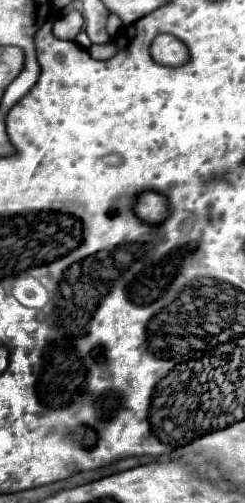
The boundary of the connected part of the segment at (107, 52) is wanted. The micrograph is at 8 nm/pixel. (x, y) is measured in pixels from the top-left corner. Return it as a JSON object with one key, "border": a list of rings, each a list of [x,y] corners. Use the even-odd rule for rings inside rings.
{"border":[[[110,40],[110,42],[106,42],[106,44],[100,44],[100,46],[90,46],[88,48],[88,52],[90,52],[90,56],[92,58],[98,58],[98,60],[106,60],[106,58],[112,58],[116,52],[118,52],[118,46]]]}

